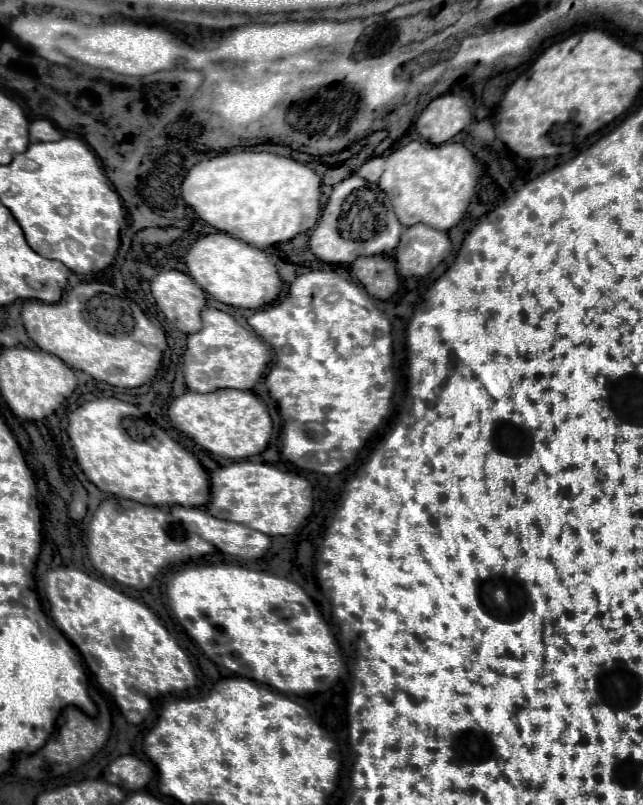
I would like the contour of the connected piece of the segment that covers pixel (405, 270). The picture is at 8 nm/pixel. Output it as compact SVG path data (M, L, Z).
M424 223L404 231L396 247L396 263L400 277L424 277L442 259L448 257L452 245L446 231L436 231Z

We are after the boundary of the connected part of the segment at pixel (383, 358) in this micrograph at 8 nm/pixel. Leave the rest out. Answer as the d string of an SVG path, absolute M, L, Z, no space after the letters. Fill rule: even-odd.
M338 265L329 269L308 270L298 275L294 279L294 283L290 285L290 295L286 295L286 299L282 303L278 303L278 305L270 305L270 307L264 307L264 309L256 311L248 319L248 325L274 349L274 355L276 355L274 367L266 375L266 387L270 391L272 399L276 400L279 414L284 421L282 427L282 455L290 463L294 463L296 467L306 469L306 471L318 471L318 473L326 473L326 475L342 471L350 461L356 459L358 451L368 441L370 433L382 423L382 419L388 415L388 409L390 409L392 391L394 391L394 375L392 375L392 337L390 337L390 331L388 331L388 317L384 313L380 313L372 305L372 297L366 293L366 289L360 283L353 281L348 269ZM318 451L324 451L328 455L326 463L320 463L314 457L314 453L318 453Z

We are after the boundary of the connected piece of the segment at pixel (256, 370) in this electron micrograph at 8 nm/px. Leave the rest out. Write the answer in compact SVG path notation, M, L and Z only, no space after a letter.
M206 307L202 311L202 329L188 335L184 353L184 381L190 391L210 393L216 389L252 389L262 377L264 367L270 363L270 347L250 329L242 327L226 311Z

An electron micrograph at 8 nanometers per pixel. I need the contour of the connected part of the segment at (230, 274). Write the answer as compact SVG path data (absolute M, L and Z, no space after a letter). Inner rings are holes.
M212 233L198 239L186 255L188 275L214 299L242 309L258 309L272 303L282 287L276 265L268 261L268 255L228 233Z

